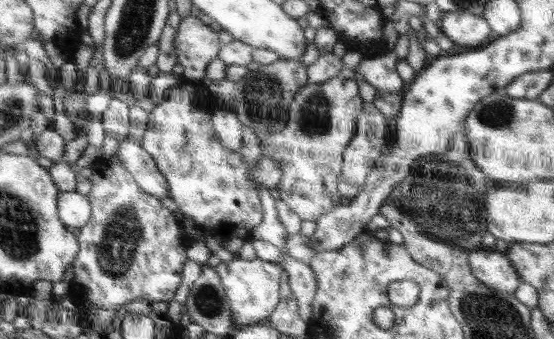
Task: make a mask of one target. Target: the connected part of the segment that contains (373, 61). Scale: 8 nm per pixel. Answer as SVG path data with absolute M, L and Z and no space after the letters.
M391 50L385 55L363 57L358 71L362 74L362 78L378 91L396 92L397 90L404 90L407 86L407 83L402 81L396 72L398 61L396 53Z

